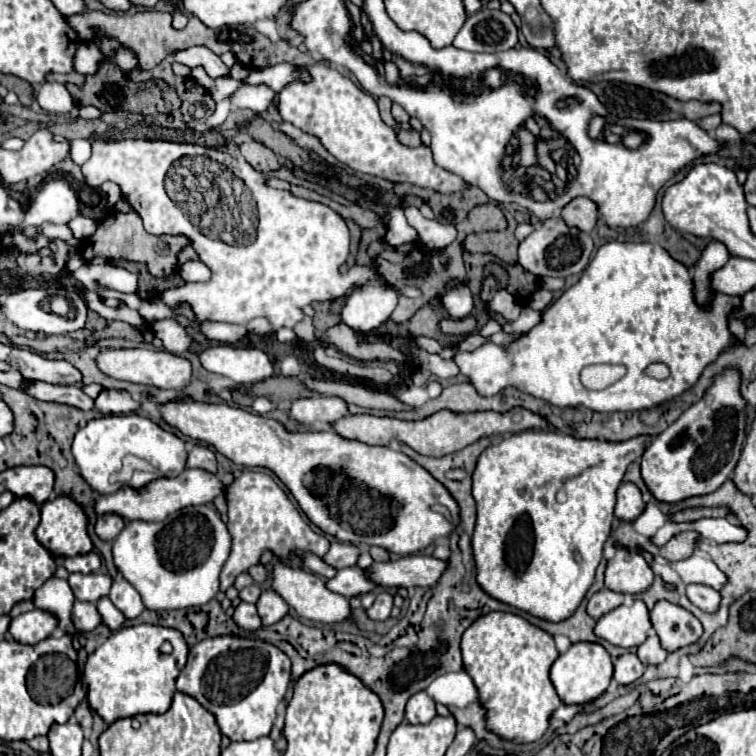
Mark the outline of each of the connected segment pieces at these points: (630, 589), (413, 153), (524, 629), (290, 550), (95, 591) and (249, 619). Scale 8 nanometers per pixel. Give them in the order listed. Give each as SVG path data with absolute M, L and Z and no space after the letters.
M618 548L616 556L606 566L606 588L614 590L614 592L620 592L620 594L640 594L640 592L646 592L652 586L652 580L654 580L652 568L636 552L628 552L628 550L620 550Z
M328 62L310 66L308 72L312 76L308 84L294 82L278 94L278 110L286 122L294 124L306 134L320 138L324 148L342 164L362 174L372 174L390 182L406 182L420 188L430 188L440 194L454 194L468 188L466 180L434 164L428 146L404 146L398 140L396 130L382 122L376 100L366 90L356 86L350 78L332 70Z
M490 612L464 632L464 670L474 680L478 700L486 710L488 732L514 744L528 744L546 734L552 712L562 704L550 682L550 666L556 658L554 638L510 612Z
M244 470L228 488L226 488L226 502L228 502L228 532L232 538L232 548L226 564L222 566L220 576L220 590L232 586L234 578L248 570L250 566L260 562L260 554L264 550L272 550L278 558L292 558L294 564L300 568L304 566L302 560L294 556L294 550L310 550L316 556L324 556L330 548L330 540L322 534L316 534L300 516L298 508L290 502L284 490L272 480L272 476L264 472Z
M70 574L68 576L68 584L74 592L74 596L82 602L96 602L98 598L106 596L110 592L110 584L112 578L108 574Z
M240 602L234 610L234 616L232 620L242 628L242 630L258 630L260 628L260 616L256 612L256 606L254 604L246 604L246 602Z

